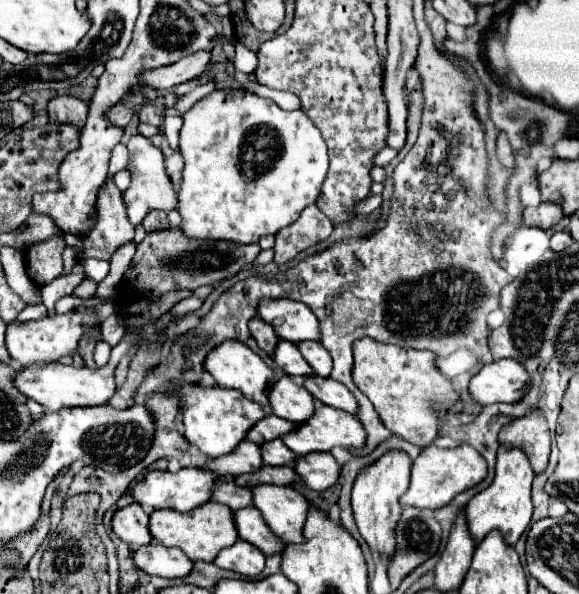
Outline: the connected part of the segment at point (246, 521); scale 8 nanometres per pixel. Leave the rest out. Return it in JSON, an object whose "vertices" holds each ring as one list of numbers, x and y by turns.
{"vertices":[[253,505,243,507,239,511,233,511,233,519,235,519,235,527,239,531,239,537,253,543,255,547,259,547,265,555,283,551,285,545,279,543,275,539,275,535,271,535,271,531,267,531,263,517,259,515,259,511,255,511]]}

